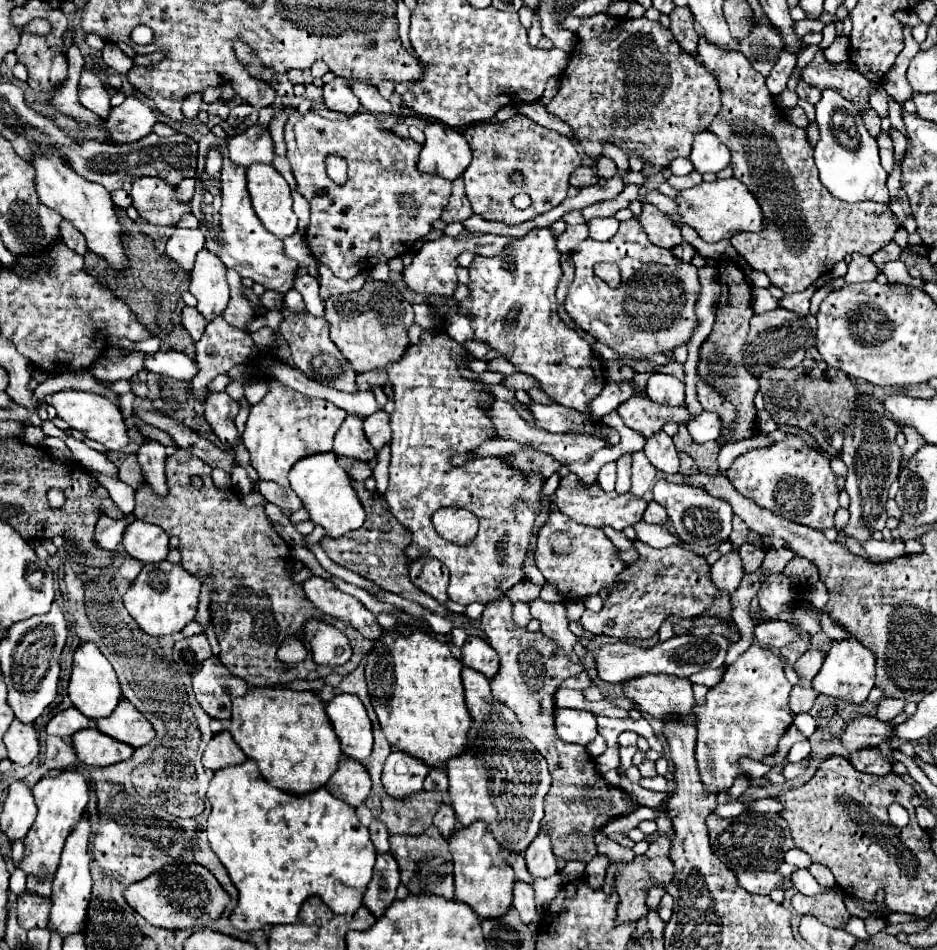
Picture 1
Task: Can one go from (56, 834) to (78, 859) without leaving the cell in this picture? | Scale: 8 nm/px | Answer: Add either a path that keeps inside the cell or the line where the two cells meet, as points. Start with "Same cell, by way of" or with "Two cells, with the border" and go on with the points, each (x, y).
Two cells, with the border (53, 876), (56, 874), (60, 864), (61, 854), (69, 832), (72, 832), (76, 823), (80, 820), (81, 814), (85, 812)

